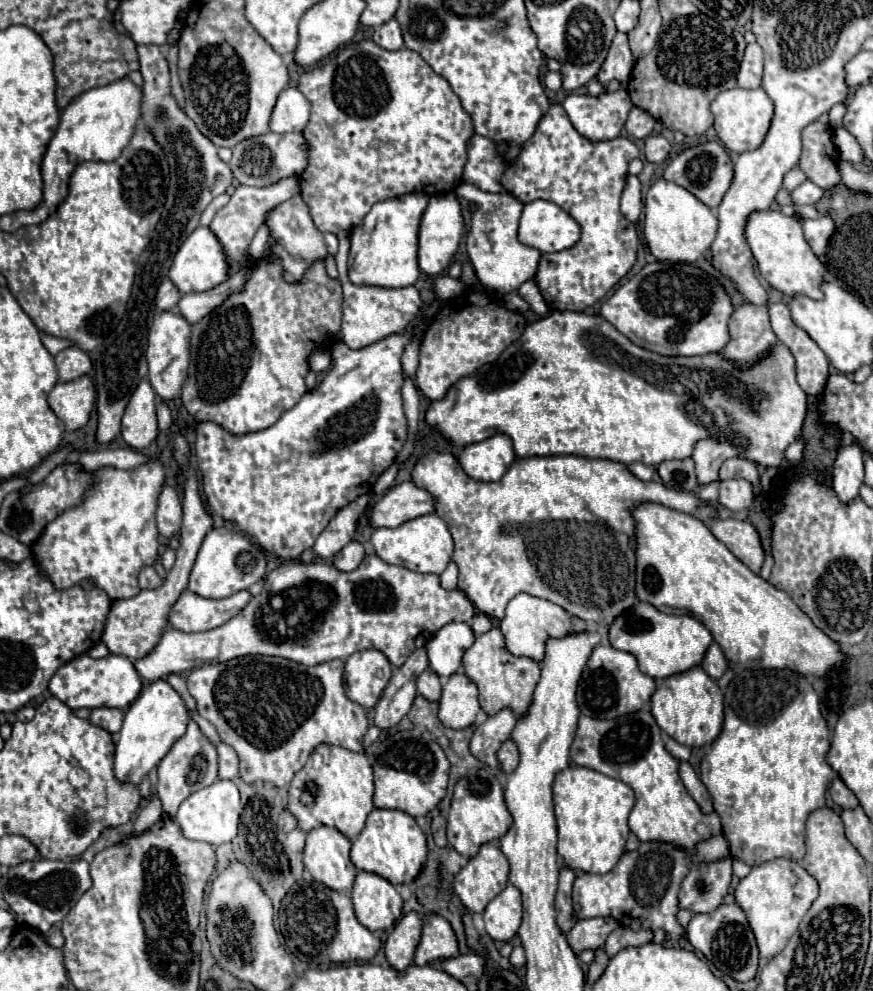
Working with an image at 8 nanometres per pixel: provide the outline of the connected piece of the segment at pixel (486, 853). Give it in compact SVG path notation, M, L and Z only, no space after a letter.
M483 844L479 854L453 878L453 892L469 912L483 912L507 886L507 858L493 844Z

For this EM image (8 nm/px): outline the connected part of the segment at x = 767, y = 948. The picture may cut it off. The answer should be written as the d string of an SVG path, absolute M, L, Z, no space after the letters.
M785 858L755 866L745 878L741 878L739 886L735 888L735 900L749 920L761 958L777 956L787 946L787 940L797 932L799 920L803 920L817 894L819 884L815 884L815 878L797 862Z

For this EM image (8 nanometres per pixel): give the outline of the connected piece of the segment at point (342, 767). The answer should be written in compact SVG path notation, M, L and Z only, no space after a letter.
M321 744L289 784L287 810L305 832L319 826L331 826L349 840L355 840L373 808L373 770L363 752Z

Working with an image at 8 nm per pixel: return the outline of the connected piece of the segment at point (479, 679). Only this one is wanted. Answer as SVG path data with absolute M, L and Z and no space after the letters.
M491 628L489 632L477 636L475 644L465 650L463 670L477 684L479 704L487 716L493 716L503 708L511 708L517 718L523 716L523 712L531 706L535 684L539 684L539 664L531 658L517 658L507 652L505 638L499 628Z

